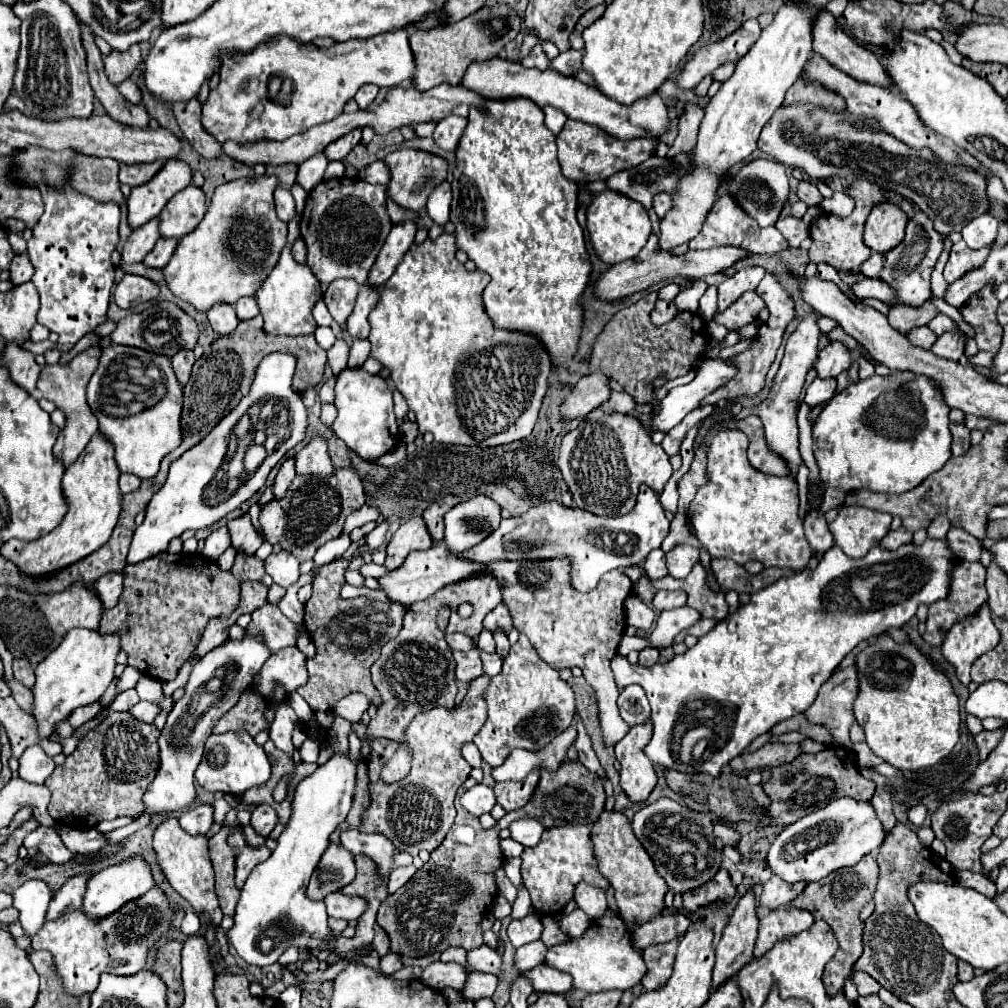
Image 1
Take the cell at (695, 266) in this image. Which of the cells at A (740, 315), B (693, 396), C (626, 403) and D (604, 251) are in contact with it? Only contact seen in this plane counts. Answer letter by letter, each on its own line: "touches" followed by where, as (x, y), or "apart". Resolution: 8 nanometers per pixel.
A: apart
B: apart
C: apart
D: touches (637, 254)

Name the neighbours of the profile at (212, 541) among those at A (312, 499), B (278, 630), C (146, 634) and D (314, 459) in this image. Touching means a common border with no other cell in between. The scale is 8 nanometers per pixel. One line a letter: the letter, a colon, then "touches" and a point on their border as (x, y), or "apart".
A: apart
B: apart
C: touches (207, 558)
D: apart

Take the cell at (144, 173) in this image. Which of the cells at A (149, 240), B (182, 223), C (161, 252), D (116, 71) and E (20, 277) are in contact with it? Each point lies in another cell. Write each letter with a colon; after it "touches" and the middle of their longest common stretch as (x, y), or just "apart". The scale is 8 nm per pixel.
A: apart
B: apart
C: apart
D: apart
E: apart

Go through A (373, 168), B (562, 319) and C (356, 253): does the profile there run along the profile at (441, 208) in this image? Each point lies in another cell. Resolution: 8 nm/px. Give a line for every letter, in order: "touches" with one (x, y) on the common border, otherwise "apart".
A: apart
B: touches (450, 201)
C: apart

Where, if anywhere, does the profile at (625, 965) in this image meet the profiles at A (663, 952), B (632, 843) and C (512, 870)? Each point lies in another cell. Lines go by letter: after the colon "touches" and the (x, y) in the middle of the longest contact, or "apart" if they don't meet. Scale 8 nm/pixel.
A: touches (644, 964)
B: touches (624, 924)
C: apart

